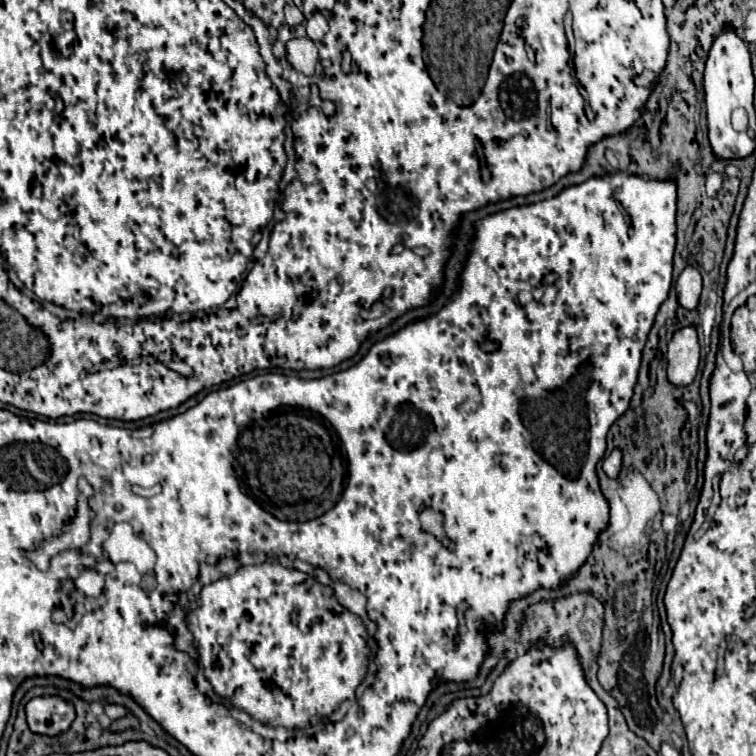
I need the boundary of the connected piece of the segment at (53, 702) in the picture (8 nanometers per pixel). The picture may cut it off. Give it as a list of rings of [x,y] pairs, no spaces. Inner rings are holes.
[[[48,695],[30,699],[26,705],[26,717],[28,725],[34,727],[34,733],[56,735],[70,727],[76,711],[68,699],[60,695]]]

